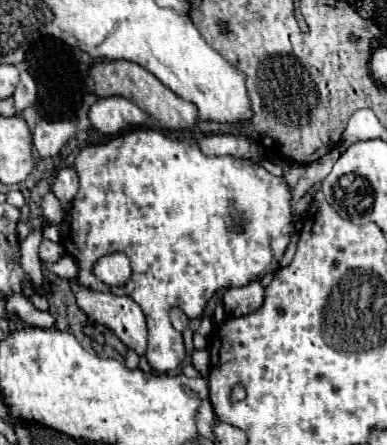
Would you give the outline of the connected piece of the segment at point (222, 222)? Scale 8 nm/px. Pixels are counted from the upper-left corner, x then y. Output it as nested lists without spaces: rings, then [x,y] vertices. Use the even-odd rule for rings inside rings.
[[[141,128],[141,130],[133,130],[121,138],[113,138],[111,142],[107,142],[105,146],[101,148],[83,148],[77,158],[75,158],[75,164],[73,164],[77,176],[79,176],[79,192],[67,212],[67,216],[63,218],[61,222],[61,240],[59,244],[65,248],[65,252],[77,260],[79,264],[79,284],[83,286],[89,286],[93,290],[101,290],[101,292],[113,292],[113,294],[119,294],[119,296],[129,296],[133,298],[145,318],[147,318],[147,330],[149,330],[149,348],[147,348],[147,360],[151,364],[151,368],[157,372],[157,374],[167,374],[167,372],[173,372],[179,368],[179,334],[175,332],[175,328],[171,326],[171,320],[169,320],[169,310],[171,308],[181,308],[189,318],[199,318],[201,312],[205,310],[209,298],[221,290],[221,288],[233,288],[233,286],[245,286],[253,280],[261,280],[267,272],[273,272],[277,270],[279,266],[279,260],[291,240],[291,230],[293,230],[293,224],[291,224],[291,190],[285,186],[285,182],[273,174],[269,174],[265,168],[253,164],[253,162],[247,162],[247,160],[237,160],[237,158],[231,158],[231,156],[205,156],[199,146],[195,144],[187,144],[187,142],[179,142],[179,140],[171,140],[171,138],[163,138],[161,132],[157,130],[149,130],[149,128]],[[115,252],[121,252],[129,258],[131,262],[131,278],[127,284],[123,286],[117,286],[117,288],[109,288],[107,284],[99,282],[97,276],[93,274],[93,266],[97,264],[97,260],[101,256],[107,256],[107,254],[115,254]]]

